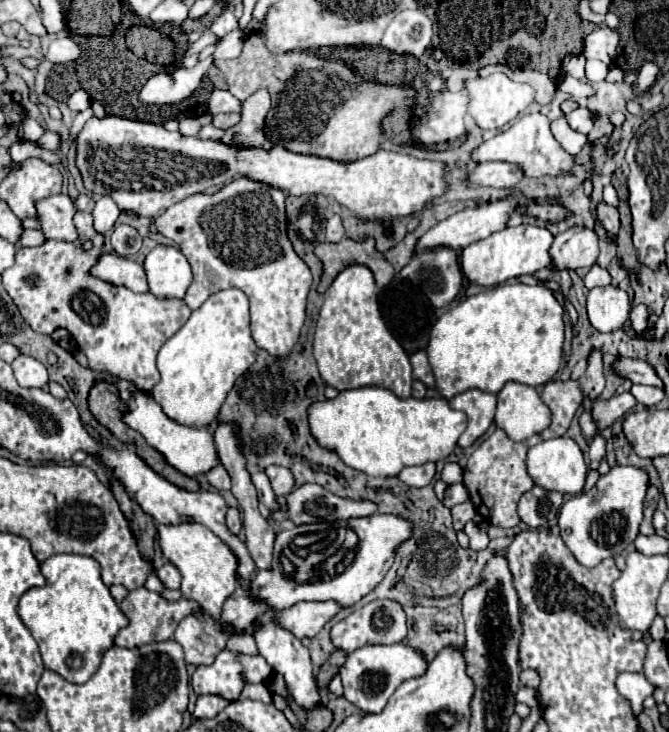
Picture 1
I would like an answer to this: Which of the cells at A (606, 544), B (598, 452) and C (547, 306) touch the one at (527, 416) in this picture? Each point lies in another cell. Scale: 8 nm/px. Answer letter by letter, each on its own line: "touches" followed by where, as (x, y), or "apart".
A: apart
B: apart
C: touches (516, 381)

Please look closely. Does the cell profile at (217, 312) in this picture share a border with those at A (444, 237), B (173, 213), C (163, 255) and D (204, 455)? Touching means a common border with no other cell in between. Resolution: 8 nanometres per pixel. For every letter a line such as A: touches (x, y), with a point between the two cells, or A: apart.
A: apart
B: touches (249, 309)
C: apart
D: touches (171, 417)

